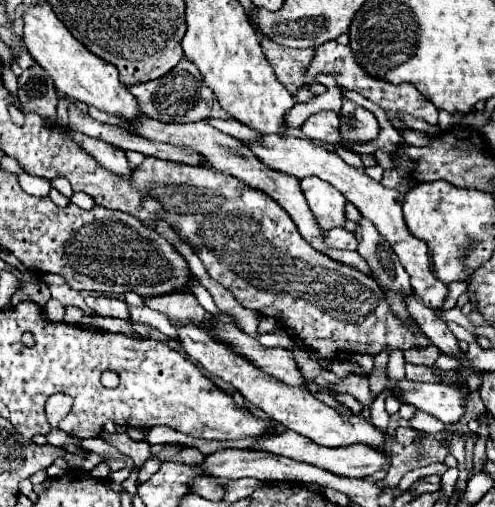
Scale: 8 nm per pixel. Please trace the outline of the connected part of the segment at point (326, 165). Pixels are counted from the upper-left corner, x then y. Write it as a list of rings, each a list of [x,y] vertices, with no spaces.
[[[263,135],[261,143],[251,143],[249,149],[267,165],[273,167],[275,171],[283,171],[287,175],[293,175],[297,179],[303,179],[307,175],[317,175],[319,179],[335,185],[345,197],[347,201],[351,201],[365,219],[369,219],[377,231],[389,241],[391,249],[395,251],[395,255],[399,257],[401,265],[405,267],[405,271],[411,277],[411,285],[415,295],[427,303],[427,307],[431,307],[433,311],[443,311],[443,305],[447,301],[449,295],[449,287],[439,281],[433,275],[431,269],[431,261],[429,261],[429,249],[423,241],[415,239],[411,235],[411,231],[407,231],[405,219],[401,215],[401,205],[403,205],[403,193],[393,191],[383,187],[381,183],[373,181],[363,169],[353,169],[351,165],[347,165],[339,155],[335,155],[333,151],[325,149],[321,143],[313,143],[309,139],[301,139],[301,137],[293,137],[293,135]]]

